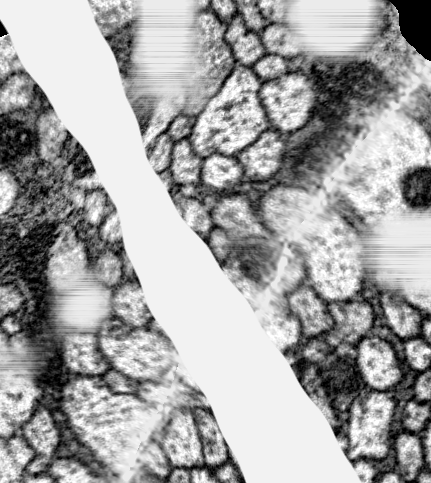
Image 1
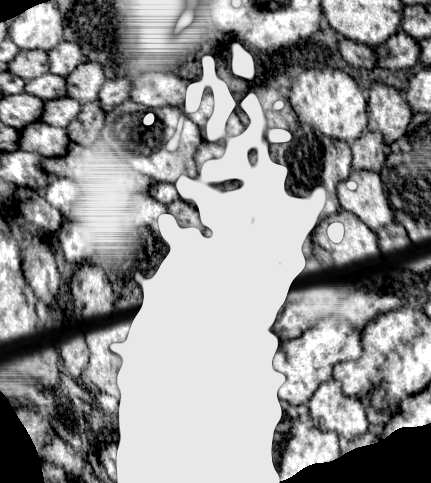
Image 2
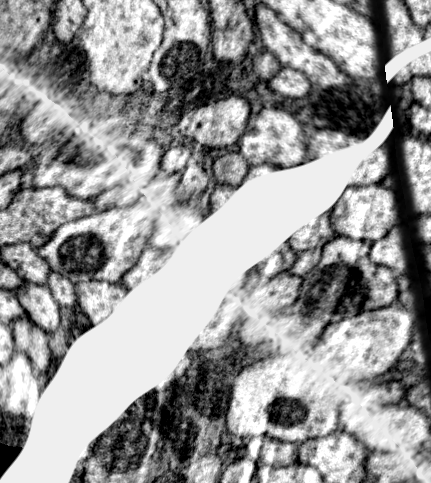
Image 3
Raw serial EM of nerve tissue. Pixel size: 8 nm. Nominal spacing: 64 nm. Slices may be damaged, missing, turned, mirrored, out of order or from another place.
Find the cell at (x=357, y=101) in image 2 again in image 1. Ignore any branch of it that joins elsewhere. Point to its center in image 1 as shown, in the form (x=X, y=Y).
(x=334, y=250)

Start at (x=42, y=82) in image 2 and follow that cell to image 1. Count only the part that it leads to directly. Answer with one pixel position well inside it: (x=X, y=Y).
(x=270, y=2)

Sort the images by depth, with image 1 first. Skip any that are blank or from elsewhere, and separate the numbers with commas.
1, 3, 2

